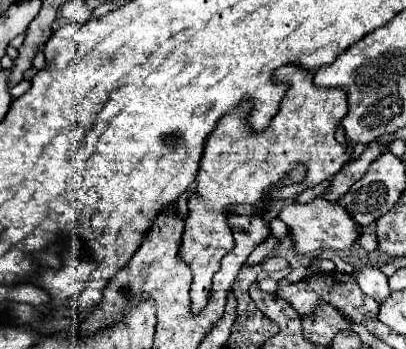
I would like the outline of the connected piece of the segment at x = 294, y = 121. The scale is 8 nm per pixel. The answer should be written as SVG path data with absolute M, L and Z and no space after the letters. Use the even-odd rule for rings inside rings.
M282 65L276 69L273 80L276 83L288 83L288 91L280 101L278 115L266 129L254 131L248 125L252 103L244 101L228 115L224 115L216 129L210 133L200 161L196 193L188 201L184 241L180 247L180 257L188 261L188 267L194 273L190 289L194 313L200 313L208 303L212 277L220 269L220 259L234 245L232 229L226 221L228 205L258 205L266 195L276 199L296 197L298 193L326 179L332 179L342 169L342 165L352 159L352 147L342 147L336 141L336 128L348 113L348 97L344 97L344 89L314 87L312 77L314 71L300 69L300 65ZM296 165L304 165L308 169L304 183L276 189L274 185L282 181Z

